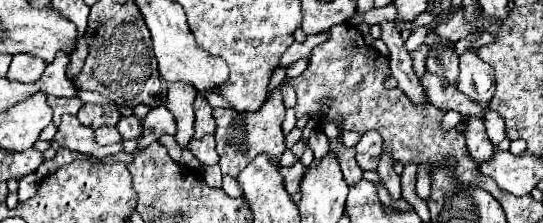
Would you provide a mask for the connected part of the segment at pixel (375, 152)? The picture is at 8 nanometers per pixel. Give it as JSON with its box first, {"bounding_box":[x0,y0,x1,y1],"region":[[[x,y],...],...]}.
{"bounding_box":[355,132,383,170],"region":[[[365,132],[361,136],[359,144],[355,146],[355,150],[357,150],[355,160],[361,170],[375,170],[377,168],[381,152],[383,152],[381,144],[383,144],[383,138],[377,132]]]}

